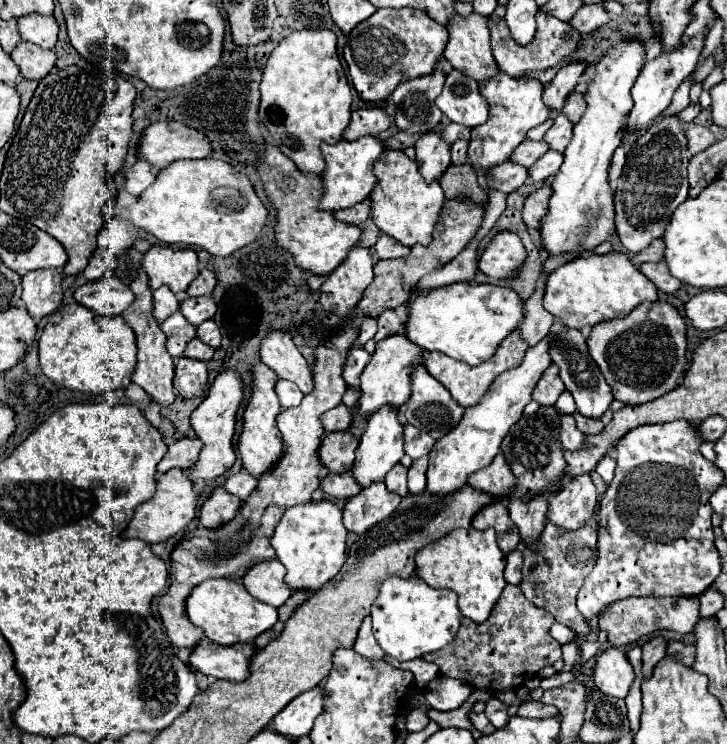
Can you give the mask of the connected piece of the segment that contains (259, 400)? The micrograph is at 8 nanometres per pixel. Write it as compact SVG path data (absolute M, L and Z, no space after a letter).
M255 362L251 374L253 374L251 398L247 400L247 406L243 412L243 430L241 430L241 436L237 442L237 452L243 460L243 468L253 476L261 476L283 456L283 438L281 438L277 422L275 422L277 414L281 412L281 406L279 406L277 394L273 390L277 376L263 362Z

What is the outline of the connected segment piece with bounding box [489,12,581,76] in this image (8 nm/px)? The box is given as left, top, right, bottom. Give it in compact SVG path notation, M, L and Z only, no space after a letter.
M545 12L537 14L537 34L535 34L535 38L529 46L515 44L505 22L499 22L499 24L491 22L489 28L491 28L491 50L493 50L493 56L495 56L495 62L509 76L535 74L539 70L545 70L549 66L559 64L563 58L567 58L577 48L577 42L581 38L581 34L577 30L573 30L567 22L561 22L555 16L545 14Z

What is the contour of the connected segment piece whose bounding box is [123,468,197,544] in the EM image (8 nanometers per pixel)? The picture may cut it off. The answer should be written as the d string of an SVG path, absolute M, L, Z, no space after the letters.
M173 468L157 478L157 490L153 498L149 498L143 506L137 506L137 512L129 522L129 526L125 528L123 536L141 538L147 544L163 542L189 526L189 522L195 518L195 508L197 508L197 492L193 490L193 484L189 482L183 470Z

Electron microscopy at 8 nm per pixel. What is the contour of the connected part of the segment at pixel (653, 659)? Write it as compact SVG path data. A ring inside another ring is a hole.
M661 636L651 638L649 642L643 644L643 656L641 656L641 662L643 662L643 680L653 674L653 668L657 666L657 662L663 656L665 656L665 640Z

